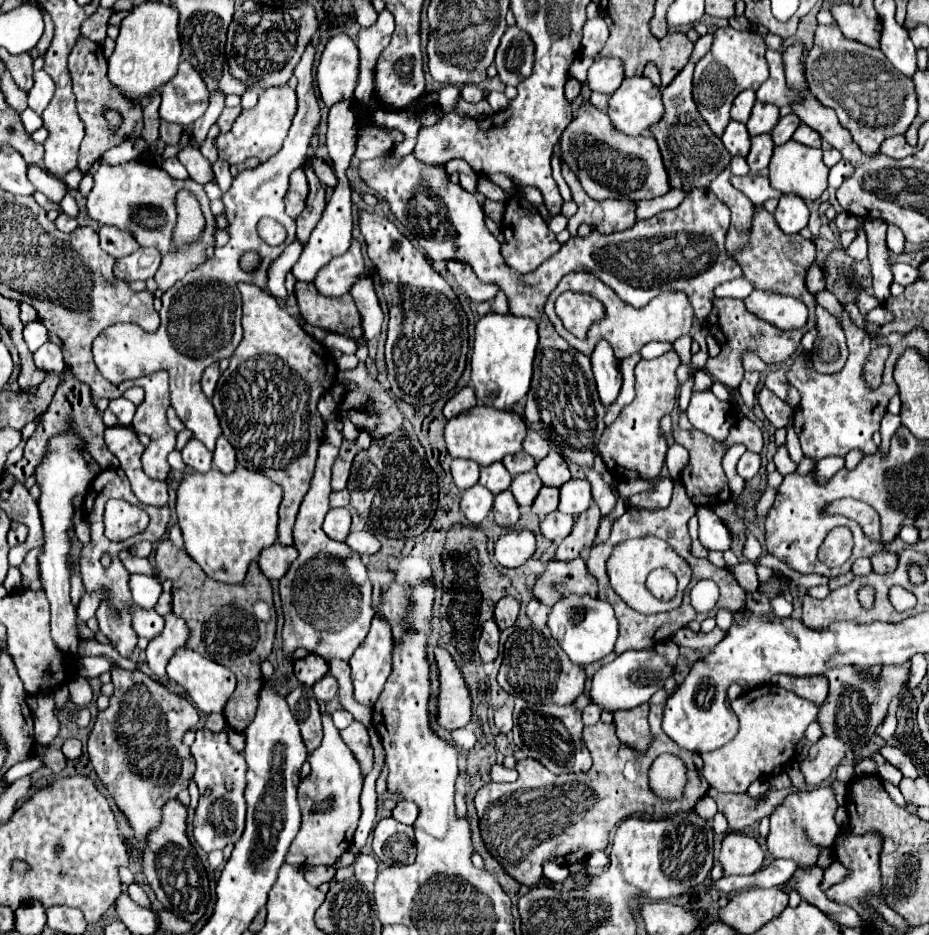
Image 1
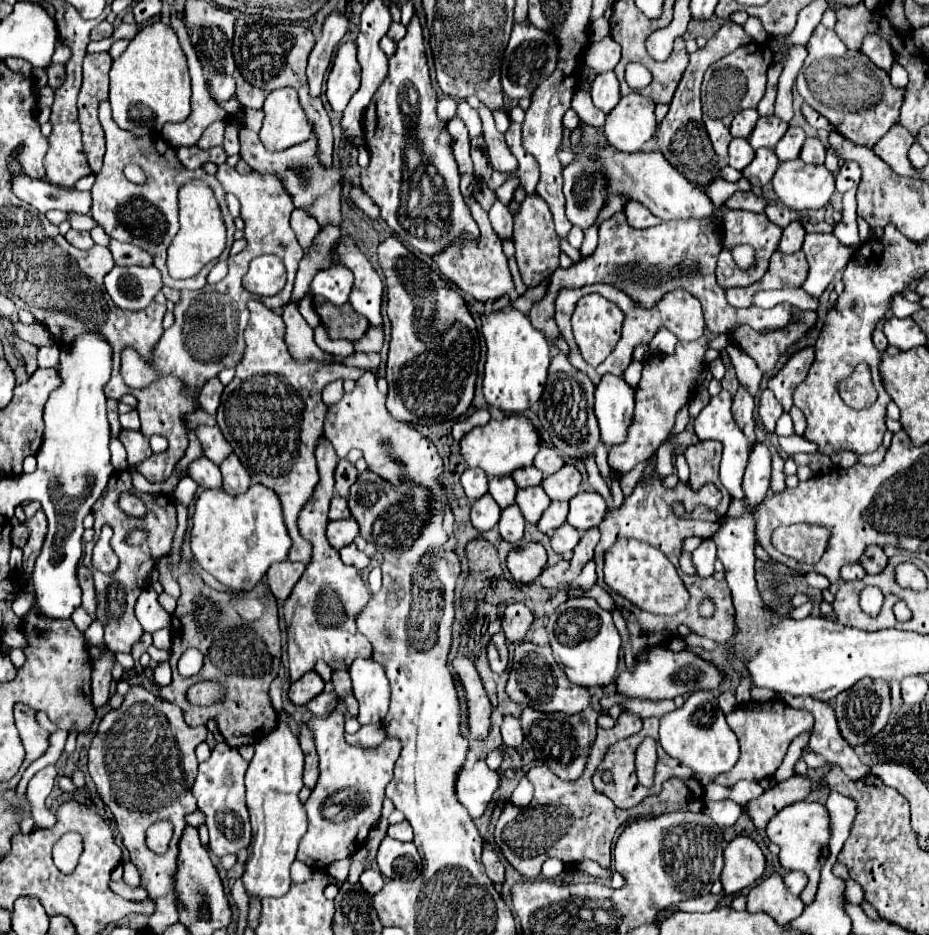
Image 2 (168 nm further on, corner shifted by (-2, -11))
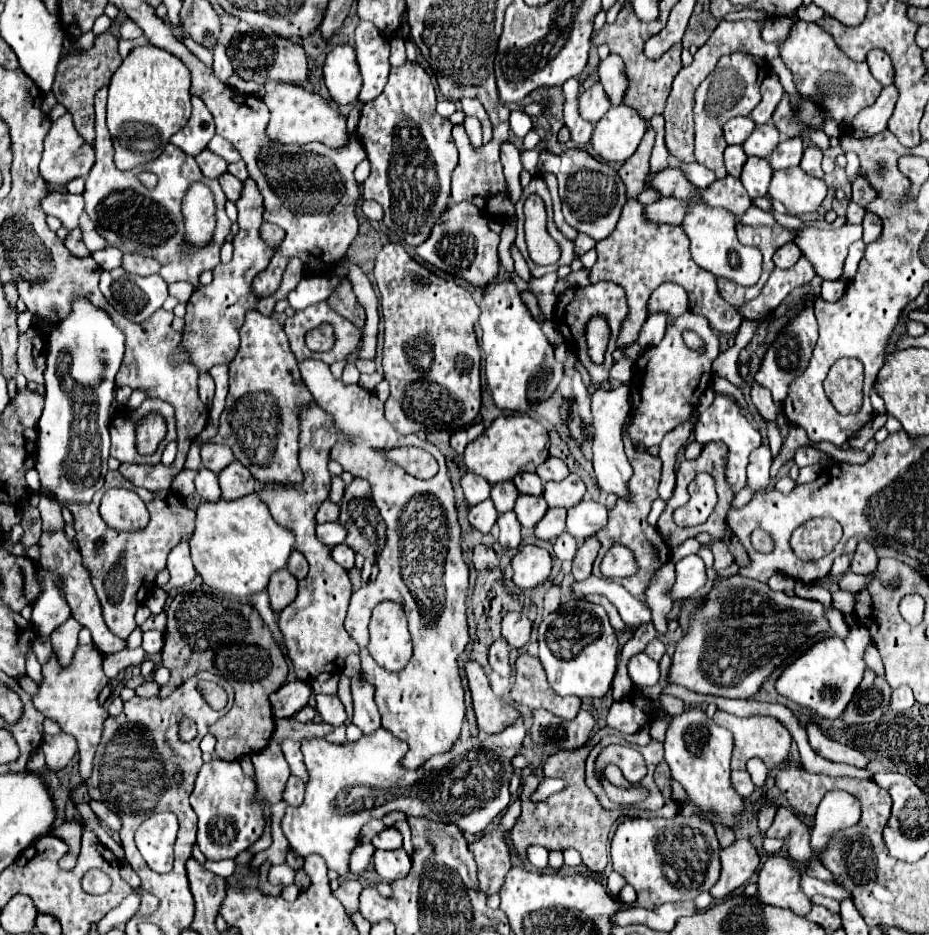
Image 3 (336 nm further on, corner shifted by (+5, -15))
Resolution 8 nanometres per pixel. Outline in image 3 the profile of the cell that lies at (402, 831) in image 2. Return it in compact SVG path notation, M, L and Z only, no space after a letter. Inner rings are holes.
M385 827L375 839L373 839L375 849L399 849L403 845L403 837L397 829Z

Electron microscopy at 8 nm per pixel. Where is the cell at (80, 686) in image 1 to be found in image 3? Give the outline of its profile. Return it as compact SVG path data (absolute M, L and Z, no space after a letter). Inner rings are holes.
M67 733L45 735L41 747L45 751L45 767L47 767L47 771L63 769L77 751L75 739L71 735L67 735Z

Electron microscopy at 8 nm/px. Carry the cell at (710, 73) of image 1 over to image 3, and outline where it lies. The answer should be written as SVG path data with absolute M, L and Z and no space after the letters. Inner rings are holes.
M731 53L719 59L717 67L707 75L707 79L697 87L695 93L695 159L697 163L703 163L719 179L727 175L723 165L723 125L737 117L737 115L749 115L755 105L761 101L759 85L763 77L769 73L769 65L765 61L757 61L753 55L747 53Z

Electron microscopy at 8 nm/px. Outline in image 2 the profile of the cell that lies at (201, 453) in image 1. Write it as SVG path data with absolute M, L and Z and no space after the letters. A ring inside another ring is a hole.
M200 457L188 467L188 475L204 489L220 489L222 487L222 475L218 465L214 465L210 459Z

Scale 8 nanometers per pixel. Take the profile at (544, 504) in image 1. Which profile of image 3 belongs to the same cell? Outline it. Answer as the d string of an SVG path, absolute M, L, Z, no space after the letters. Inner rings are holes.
M549 509L547 515L537 523L535 535L541 541L555 541L565 531L567 509Z

